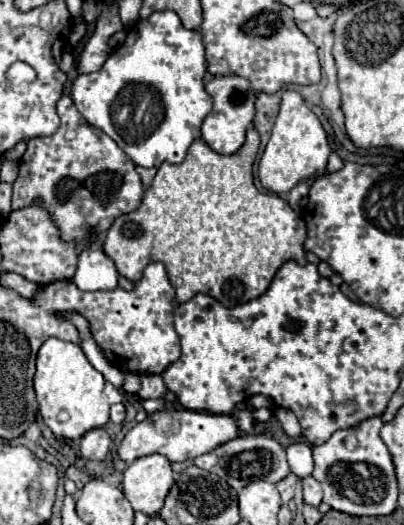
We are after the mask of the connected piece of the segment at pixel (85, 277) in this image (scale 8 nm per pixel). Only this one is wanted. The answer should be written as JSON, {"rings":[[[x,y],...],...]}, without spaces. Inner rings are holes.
{"rings":[[[86,248],[78,258],[72,282],[80,290],[114,290],[118,286],[118,270],[102,250],[92,252]]]}

